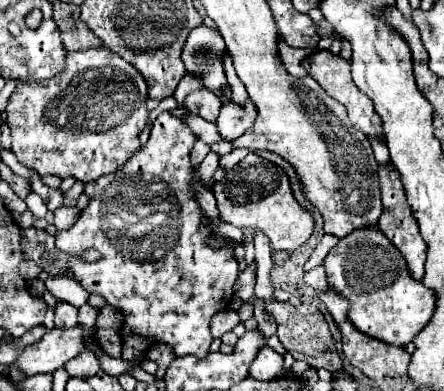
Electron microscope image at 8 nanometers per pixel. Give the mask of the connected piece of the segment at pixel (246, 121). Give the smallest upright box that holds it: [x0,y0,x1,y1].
[215,101,257,141]

